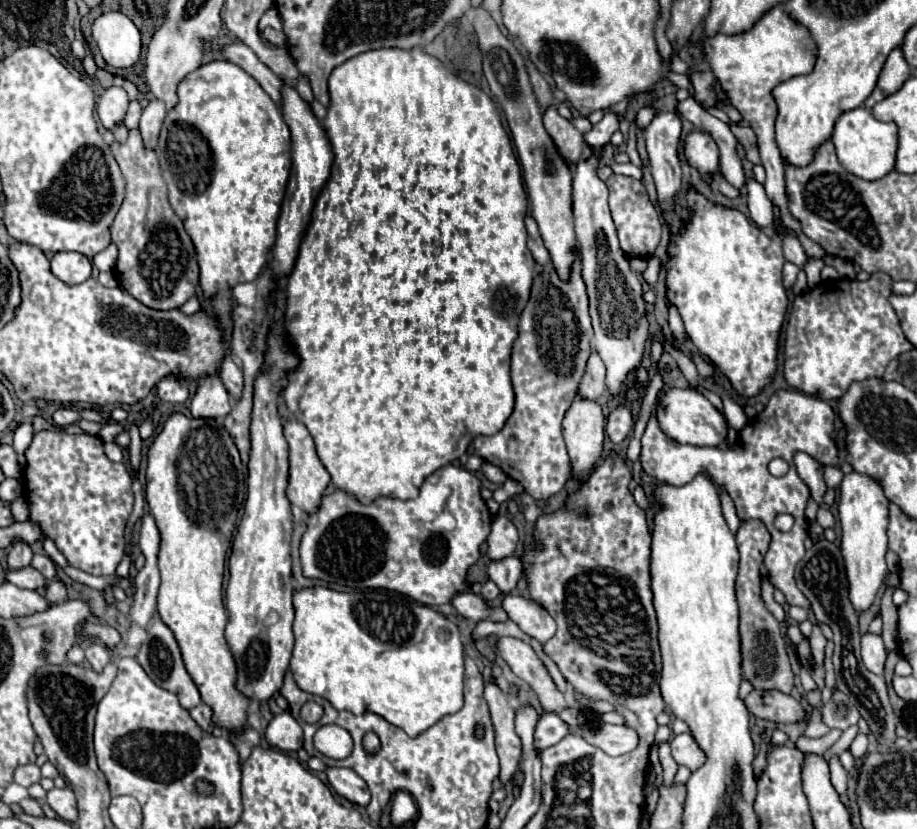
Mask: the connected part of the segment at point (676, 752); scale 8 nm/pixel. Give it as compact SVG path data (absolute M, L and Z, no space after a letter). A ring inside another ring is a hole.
M677 734L669 740L673 758L677 764L683 764L691 770L697 770L701 764L705 764L705 752L701 752L699 744L691 734Z

